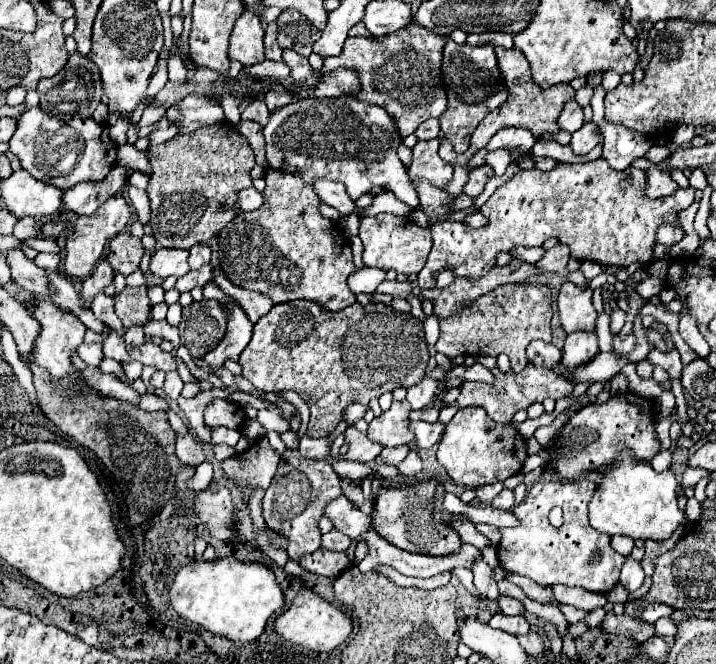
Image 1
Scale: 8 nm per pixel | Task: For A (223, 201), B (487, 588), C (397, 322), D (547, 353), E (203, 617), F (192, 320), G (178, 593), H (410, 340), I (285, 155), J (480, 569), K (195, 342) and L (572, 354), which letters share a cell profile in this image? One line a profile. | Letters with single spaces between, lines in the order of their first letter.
A
B J
C H
D
E G
F K
I
L

